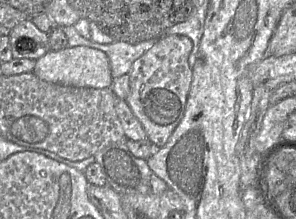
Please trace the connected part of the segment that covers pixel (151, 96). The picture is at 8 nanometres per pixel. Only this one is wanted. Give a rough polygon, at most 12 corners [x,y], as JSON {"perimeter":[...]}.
{"perimeter":[[163,36],[133,62],[126,102],[160,148],[185,112],[192,42]]}

